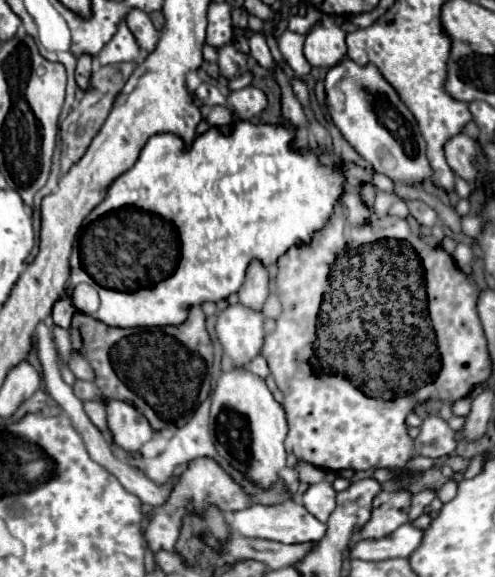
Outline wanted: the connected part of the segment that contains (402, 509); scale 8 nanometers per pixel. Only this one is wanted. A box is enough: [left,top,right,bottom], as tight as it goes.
[357,489,413,539]

